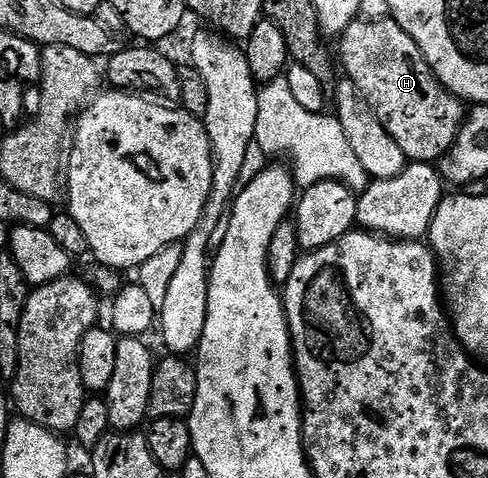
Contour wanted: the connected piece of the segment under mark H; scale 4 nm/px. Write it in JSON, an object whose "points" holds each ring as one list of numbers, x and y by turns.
{"points":[[389,16,351,22,338,42,338,62,348,73,347,81,356,85,408,161,439,163,464,125,466,110,459,98,441,86,414,39]]}

